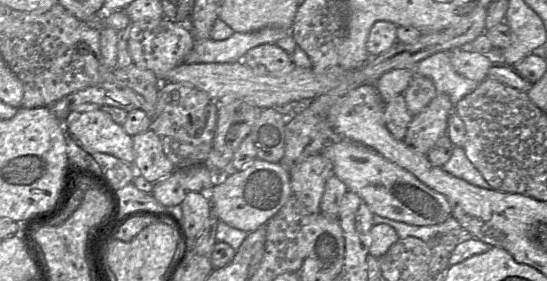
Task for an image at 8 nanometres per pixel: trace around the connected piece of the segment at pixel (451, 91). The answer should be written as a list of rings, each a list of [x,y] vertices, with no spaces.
[[[449,51],[437,52],[415,65],[415,72],[430,78],[438,93],[445,93],[455,106],[464,96],[472,93],[480,82],[458,74],[452,64]]]

